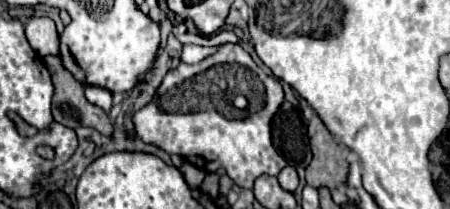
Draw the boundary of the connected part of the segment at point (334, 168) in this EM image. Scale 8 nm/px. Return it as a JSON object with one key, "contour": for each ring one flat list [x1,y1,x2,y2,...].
{"contour":[[318,115,308,123,308,137,312,149,312,163,306,169,306,181,312,187,338,189,344,185,348,175,348,149,334,141,334,135,324,127]]}

